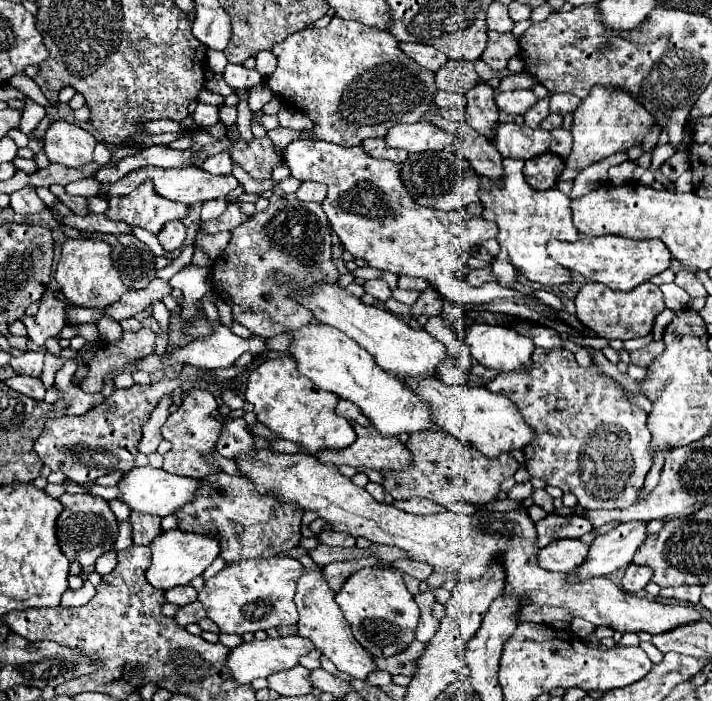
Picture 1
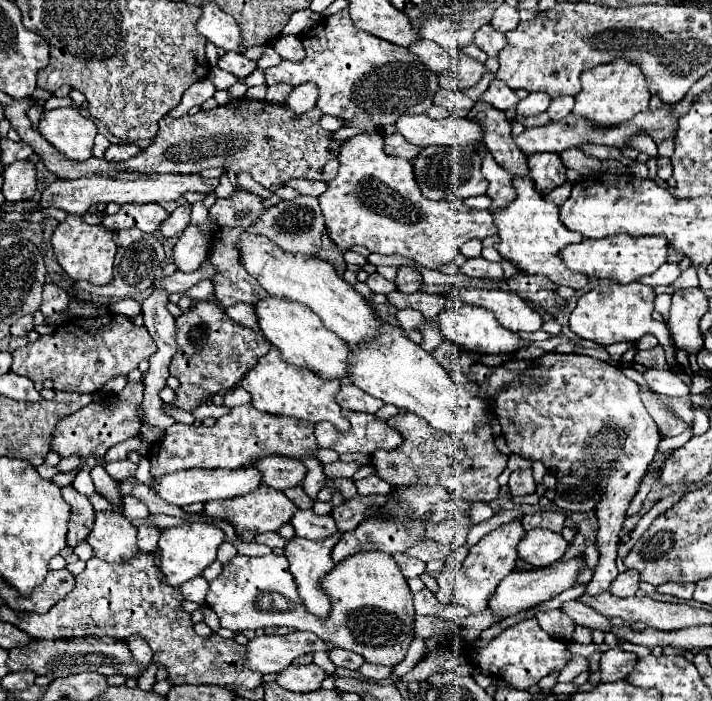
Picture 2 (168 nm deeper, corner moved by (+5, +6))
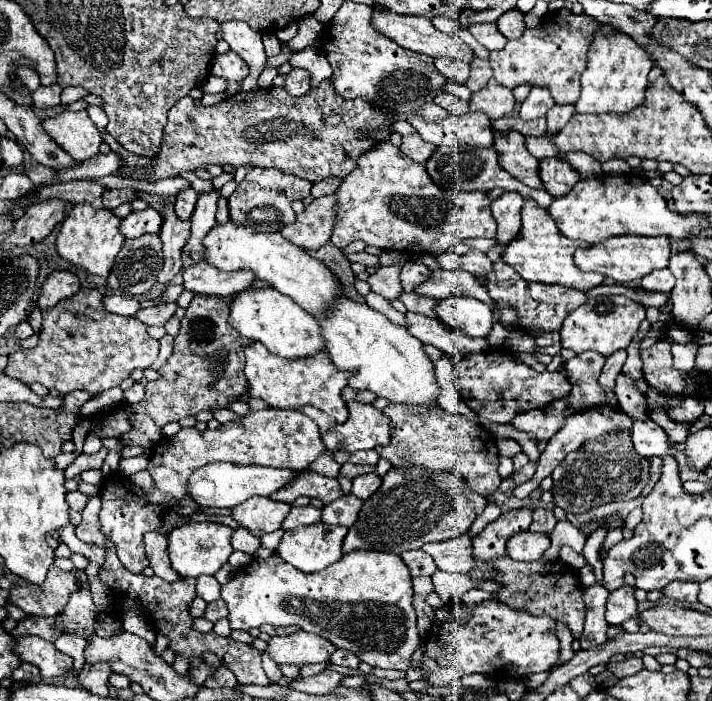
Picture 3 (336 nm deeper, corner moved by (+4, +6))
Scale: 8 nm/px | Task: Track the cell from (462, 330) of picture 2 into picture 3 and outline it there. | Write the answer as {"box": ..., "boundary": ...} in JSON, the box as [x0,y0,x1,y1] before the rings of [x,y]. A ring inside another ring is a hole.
{"box":[436,296,494,338],"boundary":[[[450,296],[436,304],[438,320],[472,338],[488,336],[494,324],[492,308],[470,296]]]}

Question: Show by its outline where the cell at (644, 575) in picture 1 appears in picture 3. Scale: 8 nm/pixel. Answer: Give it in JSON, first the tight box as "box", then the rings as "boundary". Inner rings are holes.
{"box":[606,586,638,626],"boundary":[[[622,586],[622,588],[614,590],[606,602],[606,622],[610,626],[622,626],[624,620],[636,618],[636,614],[638,614],[636,606],[638,604],[634,600],[634,588]]]}

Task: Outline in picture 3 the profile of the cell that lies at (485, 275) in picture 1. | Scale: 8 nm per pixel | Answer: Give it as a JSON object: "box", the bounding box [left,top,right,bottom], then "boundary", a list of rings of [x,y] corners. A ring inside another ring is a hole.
{"box":[460,250,492,278],"boundary":[[[470,250],[464,256],[460,256],[460,268],[470,272],[476,278],[482,278],[482,276],[486,276],[492,270],[492,262],[490,262],[490,258],[484,252]]]}

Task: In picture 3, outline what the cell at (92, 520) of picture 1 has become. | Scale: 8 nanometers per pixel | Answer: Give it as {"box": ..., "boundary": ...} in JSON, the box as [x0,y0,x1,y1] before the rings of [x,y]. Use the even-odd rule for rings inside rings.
{"box":[66,490,88,526],"boundary":[[[76,490],[76,492],[68,492],[68,494],[66,494],[66,500],[68,500],[68,504],[70,504],[70,522],[72,522],[74,526],[78,526],[78,524],[82,522],[82,510],[84,510],[88,498],[86,498],[82,492]]]}

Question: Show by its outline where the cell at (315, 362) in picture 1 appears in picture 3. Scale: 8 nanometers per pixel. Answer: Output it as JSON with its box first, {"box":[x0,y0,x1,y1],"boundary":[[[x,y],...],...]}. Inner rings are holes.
{"box":[230,286,324,360],"boundary":[[[250,286],[244,292],[238,292],[230,302],[230,322],[242,336],[260,340],[272,354],[288,360],[314,356],[316,352],[324,350],[324,338],[316,318],[290,300],[290,296],[280,294],[274,288]]]}

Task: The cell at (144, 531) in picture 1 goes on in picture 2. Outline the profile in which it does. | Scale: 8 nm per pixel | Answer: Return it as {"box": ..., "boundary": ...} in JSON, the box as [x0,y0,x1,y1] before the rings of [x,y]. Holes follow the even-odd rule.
{"box":[137,524,159,552],"boundary":[[[141,524],[137,528],[137,544],[139,544],[139,550],[143,552],[153,552],[157,550],[157,540],[159,540],[159,528],[155,526],[149,526],[149,524]]]}

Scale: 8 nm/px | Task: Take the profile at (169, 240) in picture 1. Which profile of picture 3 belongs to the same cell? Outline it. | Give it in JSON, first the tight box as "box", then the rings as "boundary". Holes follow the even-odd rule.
{"box":[174,188,198,220],"boundary":[[[186,188],[176,196],[174,208],[176,208],[176,214],[180,216],[180,220],[190,220],[196,200],[198,200],[198,192],[194,188]]]}

